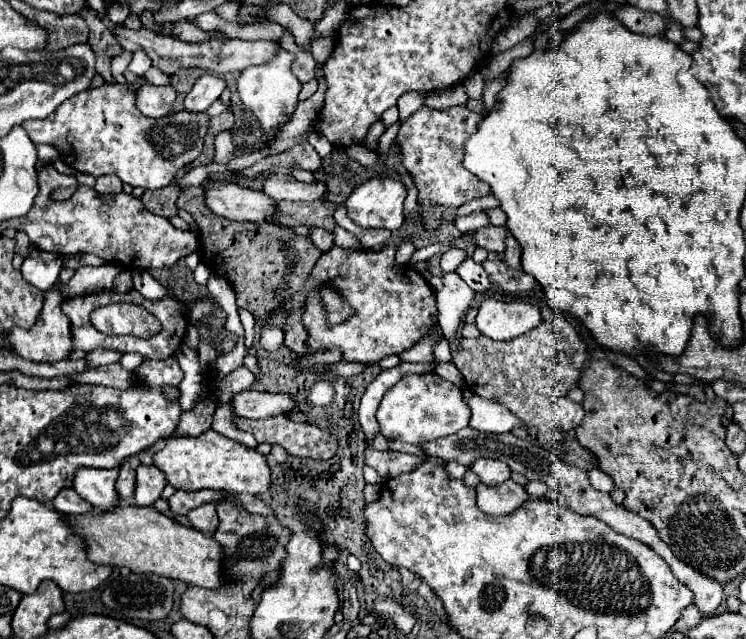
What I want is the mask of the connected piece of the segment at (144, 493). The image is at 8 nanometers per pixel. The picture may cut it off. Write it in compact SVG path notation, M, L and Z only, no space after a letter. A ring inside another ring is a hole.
M139 464L137 468L137 484L135 484L135 504L151 506L165 488L165 476L157 466Z

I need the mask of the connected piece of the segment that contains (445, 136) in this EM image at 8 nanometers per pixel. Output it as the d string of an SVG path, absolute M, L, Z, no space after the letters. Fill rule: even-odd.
M453 106L447 110L417 110L397 134L397 142L403 148L403 166L413 176L419 190L419 204L425 210L429 204L459 206L459 196L485 196L489 192L477 176L463 168L463 150L467 138L477 130L481 116L469 112L465 106Z

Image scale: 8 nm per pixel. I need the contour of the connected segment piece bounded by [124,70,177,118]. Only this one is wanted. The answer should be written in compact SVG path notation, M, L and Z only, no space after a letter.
M131 71L124 72L125 78L139 86L137 92L137 108L149 116L149 118L163 118L171 114L173 102L177 98L177 92L173 86L153 86L145 78L133 75Z

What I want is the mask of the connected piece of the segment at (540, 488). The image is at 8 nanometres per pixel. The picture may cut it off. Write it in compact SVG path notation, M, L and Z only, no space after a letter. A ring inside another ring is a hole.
M529 482L529 484L525 486L525 490L527 490L527 494L529 494L531 498L545 498L547 492L549 492L549 486L543 484L543 482Z

